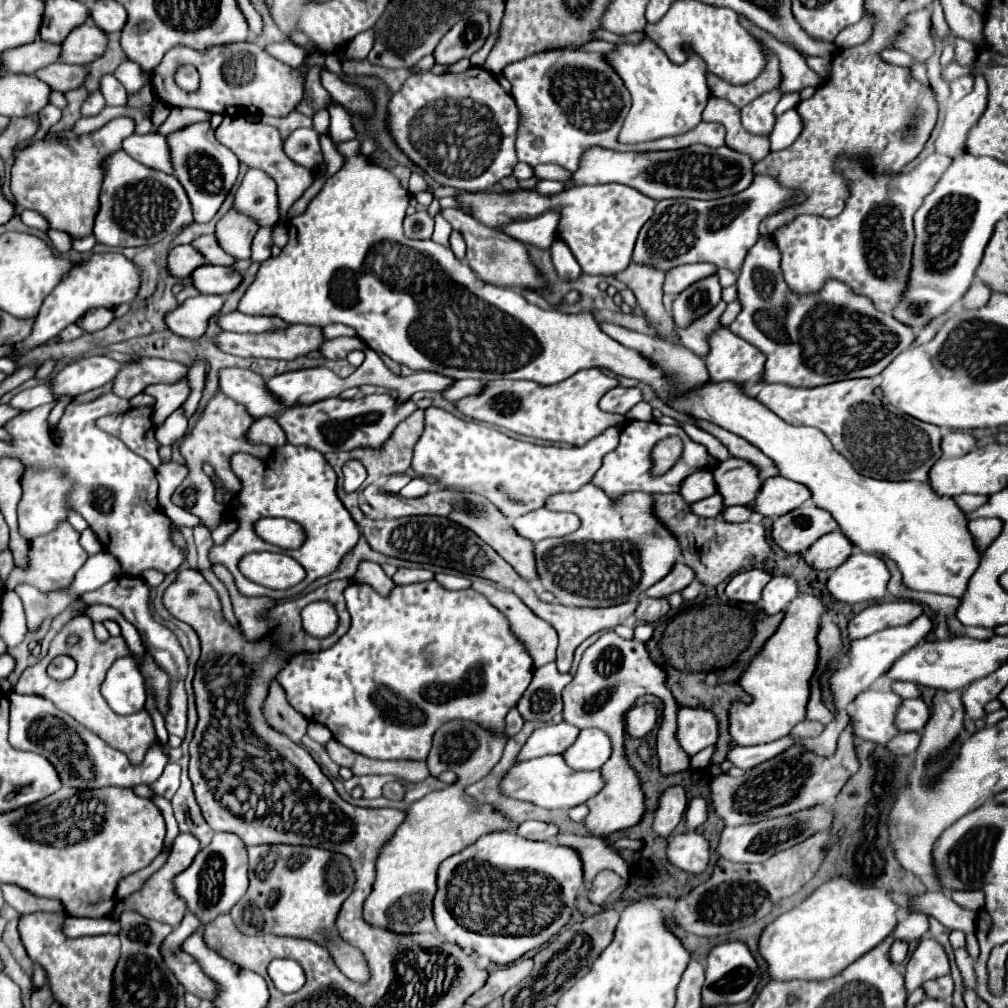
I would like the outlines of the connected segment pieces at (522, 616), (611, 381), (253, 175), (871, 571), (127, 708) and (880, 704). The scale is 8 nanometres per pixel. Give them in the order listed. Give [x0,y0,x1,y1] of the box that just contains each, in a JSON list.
[[472,579,558,667],[454,367,626,447],[232,169,278,227],[828,553,890,605],[101,657,145,715],[850,691,902,745]]

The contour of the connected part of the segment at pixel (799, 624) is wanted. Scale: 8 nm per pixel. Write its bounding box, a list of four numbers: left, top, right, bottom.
[728,595,824,745]

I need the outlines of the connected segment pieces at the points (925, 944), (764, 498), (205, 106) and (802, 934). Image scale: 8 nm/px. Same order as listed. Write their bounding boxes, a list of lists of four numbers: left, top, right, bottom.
[[904,939,950,993],[750,477,810,517],[152,41,324,119],[758,877,898,981]]

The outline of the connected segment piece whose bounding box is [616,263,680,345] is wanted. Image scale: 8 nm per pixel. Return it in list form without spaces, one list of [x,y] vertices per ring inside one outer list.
[[[630,263],[630,267],[618,273],[616,279],[626,283],[634,291],[648,325],[654,327],[656,331],[656,337],[662,337],[664,341],[674,341],[674,345],[680,345],[672,315],[662,305],[664,273],[648,265]]]

